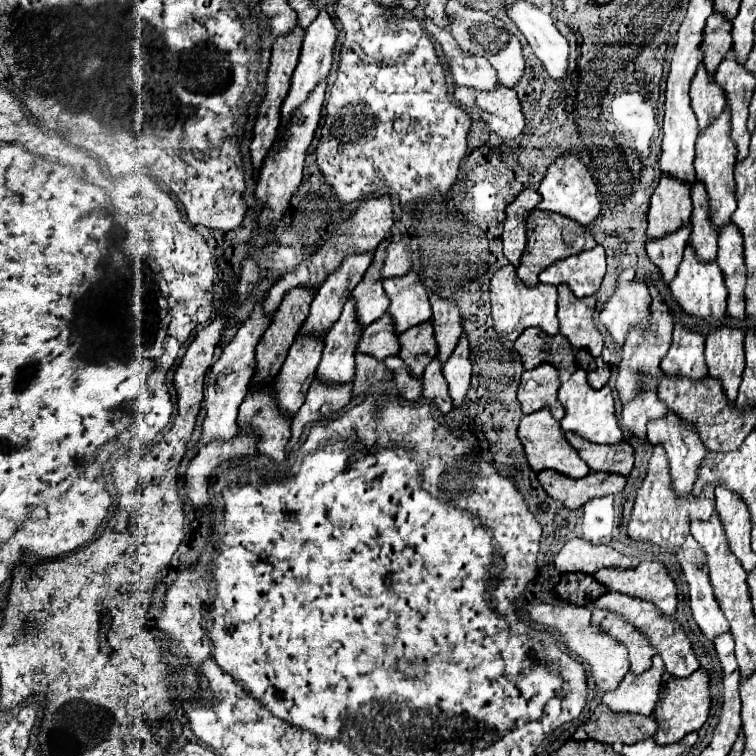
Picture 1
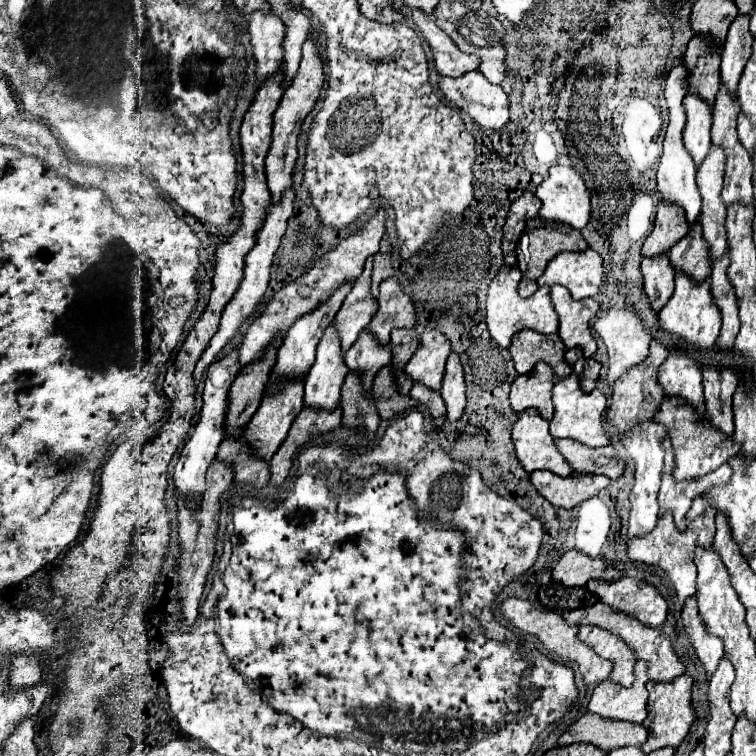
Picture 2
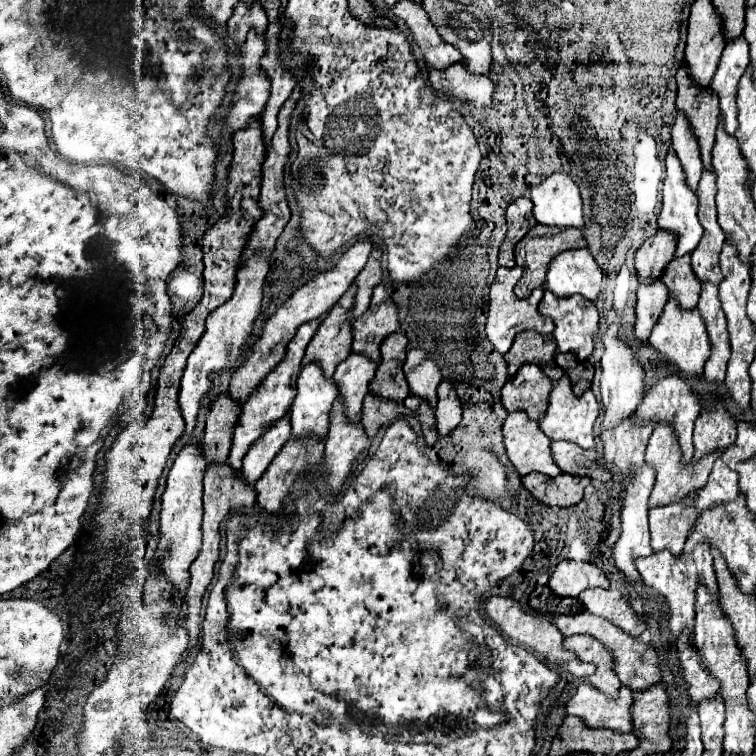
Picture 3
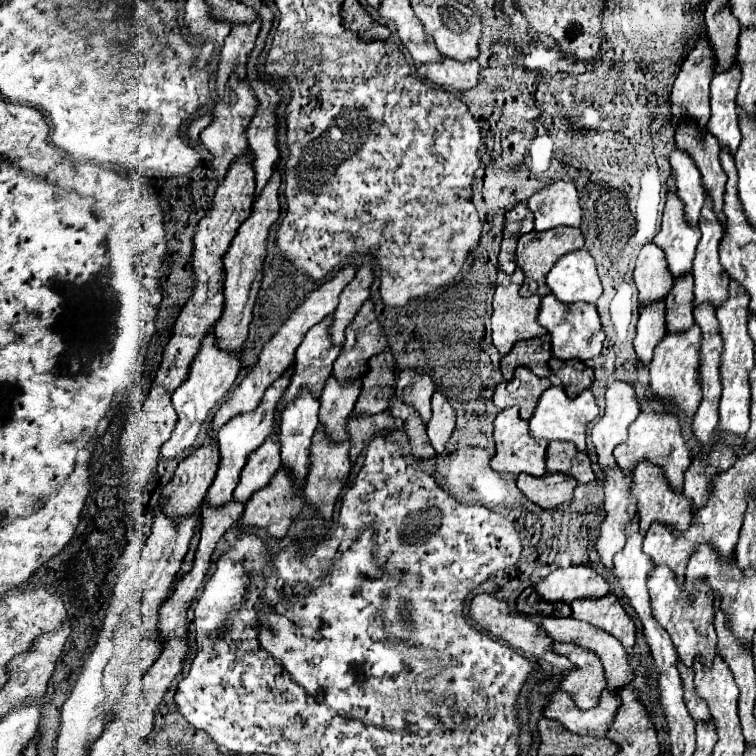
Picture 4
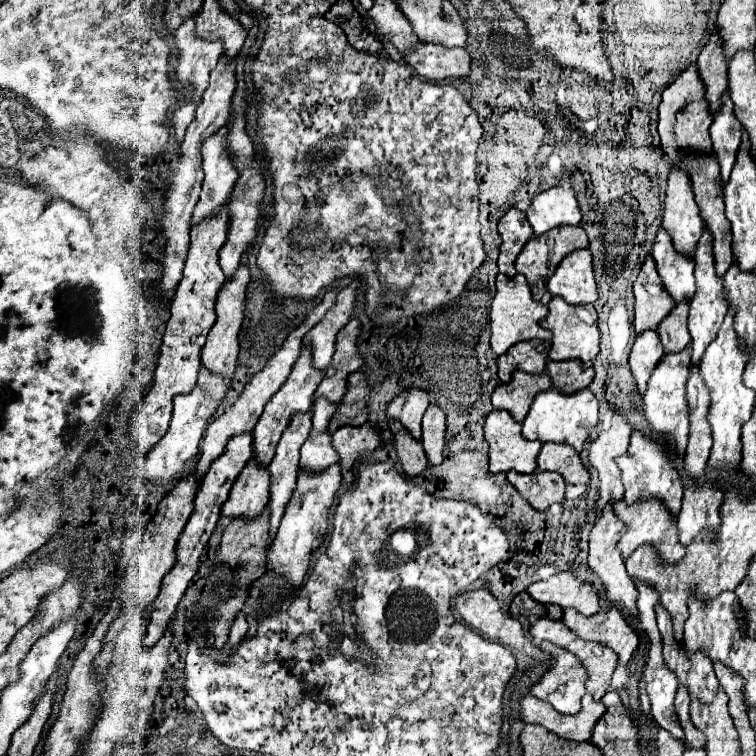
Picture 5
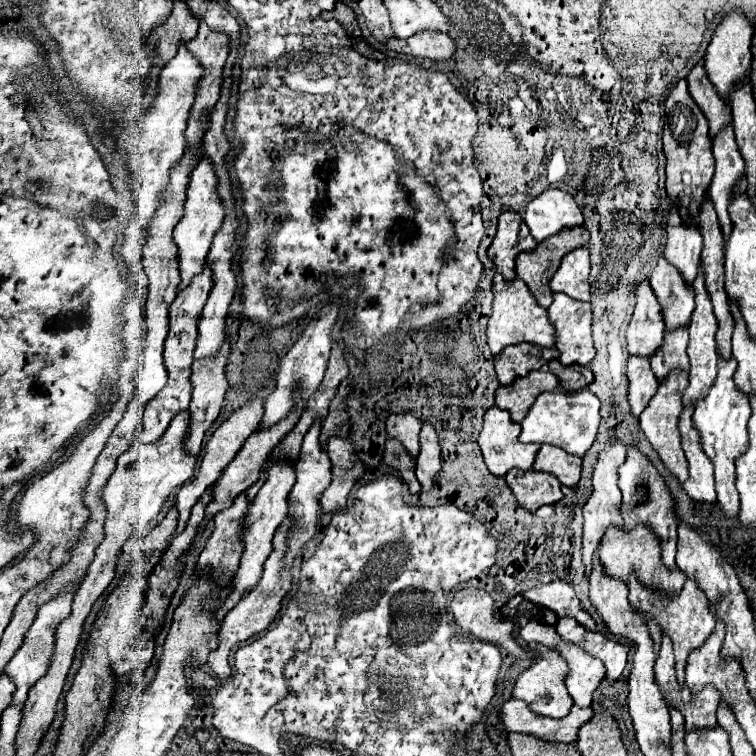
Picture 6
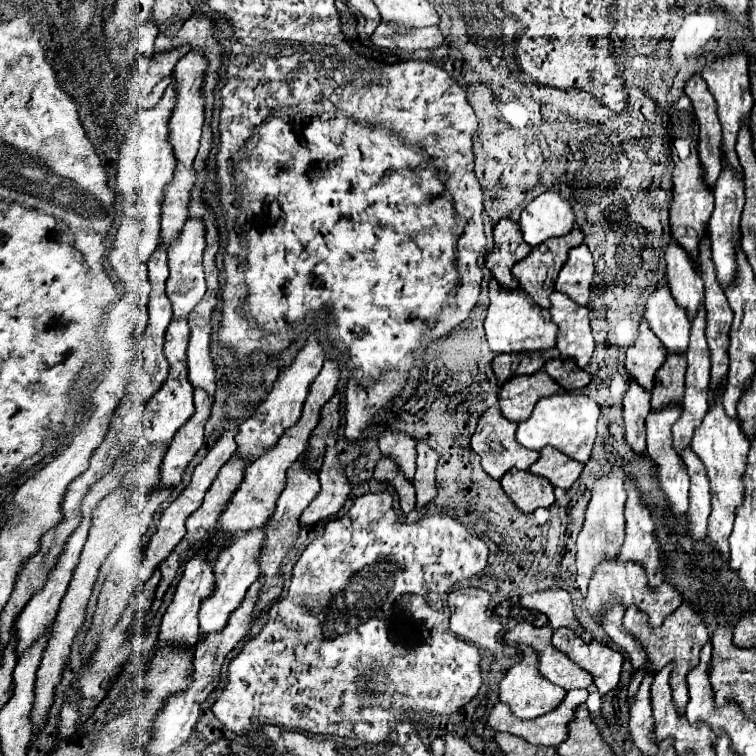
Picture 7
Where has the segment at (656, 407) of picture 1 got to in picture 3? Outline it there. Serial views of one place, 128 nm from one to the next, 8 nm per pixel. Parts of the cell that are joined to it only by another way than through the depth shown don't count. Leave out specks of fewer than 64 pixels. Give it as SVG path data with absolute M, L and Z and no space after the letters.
M642 466L636 470L634 478L628 484L628 496L624 502L624 510L622 510L622 534L616 540L614 548L612 548L612 562L616 564L616 568L630 580L630 582L640 582L640 574L636 570L636 558L640 556L650 556L652 548L650 548L650 532L648 532L648 496L652 492L654 486L654 472L650 466Z

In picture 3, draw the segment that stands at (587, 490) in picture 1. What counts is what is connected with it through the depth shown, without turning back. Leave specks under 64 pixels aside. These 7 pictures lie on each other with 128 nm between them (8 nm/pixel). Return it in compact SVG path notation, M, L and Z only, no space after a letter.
M530 472L522 476L524 488L546 506L572 506L578 504L584 496L584 488L590 484L590 478L580 478L572 474L558 474L556 478Z

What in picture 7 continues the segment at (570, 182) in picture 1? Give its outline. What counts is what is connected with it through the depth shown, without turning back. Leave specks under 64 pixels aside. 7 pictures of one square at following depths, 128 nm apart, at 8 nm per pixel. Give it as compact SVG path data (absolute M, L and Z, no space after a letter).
M558 192L540 194L522 210L520 216L522 234L530 246L538 246L552 236L568 234L572 222L574 212Z

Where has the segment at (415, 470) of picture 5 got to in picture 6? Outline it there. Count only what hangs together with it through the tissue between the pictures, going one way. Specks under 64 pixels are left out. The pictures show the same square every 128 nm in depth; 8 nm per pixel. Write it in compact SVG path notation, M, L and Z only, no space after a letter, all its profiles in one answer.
M386 440L386 450L384 450L384 456L382 456L382 464L390 466L392 470L398 472L402 482L408 486L410 494L420 492L420 482L416 480L416 474L414 474L416 464L398 440Z

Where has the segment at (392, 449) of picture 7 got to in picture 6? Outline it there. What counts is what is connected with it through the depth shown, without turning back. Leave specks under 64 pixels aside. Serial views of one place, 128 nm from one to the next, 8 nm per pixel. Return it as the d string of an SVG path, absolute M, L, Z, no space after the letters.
M404 414L404 416L390 416L386 420L386 434L388 438L398 438L404 448L408 450L408 454L412 456L412 460L416 460L418 456L418 432L420 432L420 420L412 414Z

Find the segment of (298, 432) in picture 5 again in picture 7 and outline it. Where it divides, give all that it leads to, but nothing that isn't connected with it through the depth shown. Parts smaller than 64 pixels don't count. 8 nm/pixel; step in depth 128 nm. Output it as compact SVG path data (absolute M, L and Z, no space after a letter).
M262 528L250 530L248 534L242 534L240 538L236 536L234 542L220 552L218 560L214 562L214 590L212 590L212 596L202 600L200 612L198 612L200 634L210 634L210 632L224 630L230 612L240 606L240 602L244 600L244 594L250 588L250 584L254 584L258 580L260 572L258 572L258 564L256 564L256 556L258 556L258 550L262 546L262 538L264 538Z

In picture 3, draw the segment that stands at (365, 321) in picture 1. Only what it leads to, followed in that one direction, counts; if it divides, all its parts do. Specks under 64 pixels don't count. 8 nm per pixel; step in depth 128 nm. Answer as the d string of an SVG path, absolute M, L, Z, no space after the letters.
M354 286L348 288L348 292L338 300L338 304L326 314L322 324L318 326L314 338L310 340L302 366L308 364L318 364L320 370L326 376L332 376L336 366L350 356L350 344L352 344L352 334L350 334L350 322L348 322L348 310L352 308L354 300Z

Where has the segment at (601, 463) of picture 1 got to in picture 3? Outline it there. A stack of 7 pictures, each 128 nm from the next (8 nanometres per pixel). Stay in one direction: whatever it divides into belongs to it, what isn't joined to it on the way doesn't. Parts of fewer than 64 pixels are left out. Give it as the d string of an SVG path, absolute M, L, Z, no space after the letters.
M552 442L552 458L556 466L572 476L588 476L606 482L610 474L596 464L596 450L584 450L572 442Z

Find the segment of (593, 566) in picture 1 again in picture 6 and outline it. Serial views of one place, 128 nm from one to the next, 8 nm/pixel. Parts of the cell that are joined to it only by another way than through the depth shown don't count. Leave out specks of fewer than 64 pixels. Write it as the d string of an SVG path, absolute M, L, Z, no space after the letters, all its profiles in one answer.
M556 580L556 582L550 582L550 584L540 584L540 586L532 588L532 590L526 590L524 598L530 600L530 602L534 602L534 604L550 608L552 612L558 614L558 618L572 616L584 628L588 628L588 630L596 628L596 622L582 610L580 600L574 594L572 586L566 584L566 582L562 582L562 580Z

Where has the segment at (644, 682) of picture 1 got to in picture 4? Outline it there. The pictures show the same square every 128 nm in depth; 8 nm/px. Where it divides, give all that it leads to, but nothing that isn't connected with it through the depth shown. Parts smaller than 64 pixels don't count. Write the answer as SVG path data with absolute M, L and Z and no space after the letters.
M604 690L600 694L600 700L590 710L578 710L570 696L564 692L554 692L548 696L548 702L542 710L544 718L556 720L566 730L578 734L578 736L594 736L602 738L606 736L606 730L610 728L614 714L620 706L620 698L614 692Z

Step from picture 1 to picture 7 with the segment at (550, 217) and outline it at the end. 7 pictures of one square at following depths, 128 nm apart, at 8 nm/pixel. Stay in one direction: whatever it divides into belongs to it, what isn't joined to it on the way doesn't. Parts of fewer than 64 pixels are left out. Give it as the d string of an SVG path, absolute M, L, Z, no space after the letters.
M572 230L560 238L548 238L546 242L532 248L532 252L512 268L520 288L530 294L540 308L550 308L548 296L554 290L554 280L566 262L568 250L580 244L580 230Z

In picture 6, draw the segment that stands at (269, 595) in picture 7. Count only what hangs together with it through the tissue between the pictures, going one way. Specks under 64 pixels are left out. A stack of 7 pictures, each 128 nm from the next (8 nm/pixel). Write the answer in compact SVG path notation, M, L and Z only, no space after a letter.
M316 420L312 424L312 428L306 432L304 442L302 442L302 452L300 452L300 460L296 462L294 470L296 470L296 484L290 490L288 496L288 516L292 518L292 528L288 534L288 552L286 552L286 566L292 566L292 560L296 558L296 554L300 554L302 546L314 536L316 532L316 522L318 522L318 512L320 512L320 496L322 492L328 488L332 476L330 476L330 460L328 454L320 448L318 444L318 434L320 434L320 420Z

